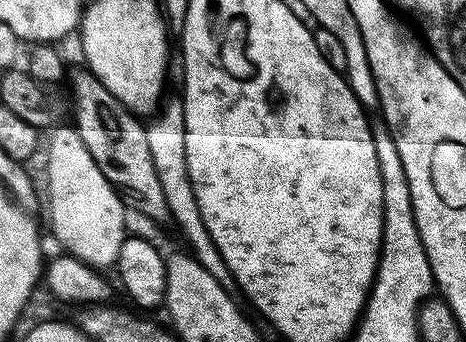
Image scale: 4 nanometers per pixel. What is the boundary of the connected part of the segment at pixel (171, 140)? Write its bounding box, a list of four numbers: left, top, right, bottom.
[146,97,238,295]

